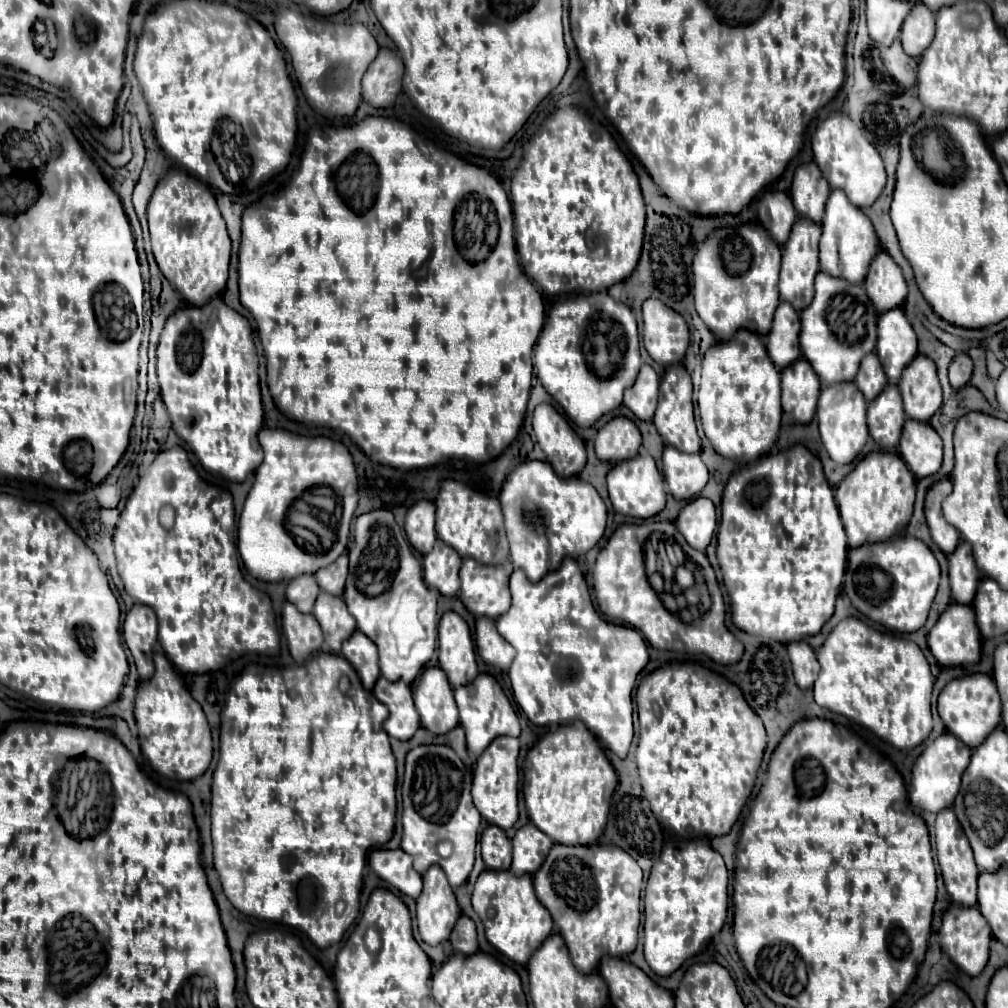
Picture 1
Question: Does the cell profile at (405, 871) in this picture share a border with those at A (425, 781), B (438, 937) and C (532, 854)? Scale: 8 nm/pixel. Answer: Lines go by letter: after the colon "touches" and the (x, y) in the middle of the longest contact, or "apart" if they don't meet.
A: touches (412, 861)
B: touches (422, 887)
C: apart

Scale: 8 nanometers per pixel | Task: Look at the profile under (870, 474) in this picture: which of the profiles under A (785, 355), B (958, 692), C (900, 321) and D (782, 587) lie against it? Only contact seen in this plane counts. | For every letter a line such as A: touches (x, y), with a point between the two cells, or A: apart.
A: apart
B: apart
C: apart
D: touches (840, 518)

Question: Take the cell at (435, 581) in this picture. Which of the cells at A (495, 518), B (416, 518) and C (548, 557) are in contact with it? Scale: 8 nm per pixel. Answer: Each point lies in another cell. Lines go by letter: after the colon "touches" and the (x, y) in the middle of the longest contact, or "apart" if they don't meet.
A: touches (450, 547)
B: touches (431, 548)
C: apart

